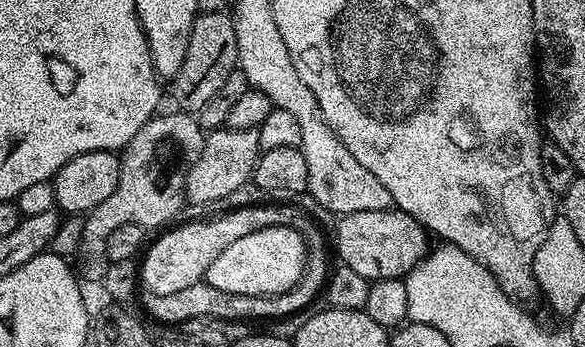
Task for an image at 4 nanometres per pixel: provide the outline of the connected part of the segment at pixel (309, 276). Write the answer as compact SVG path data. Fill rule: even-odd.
M262 203L232 209L229 213L218 213L210 218L210 221L174 224L162 232L166 233L153 246L150 244L144 250L145 262L142 260L139 265L139 281L144 288L146 285L154 293L154 297L146 299L145 309L155 320L162 321L162 326L181 327L184 326L184 321L197 321L200 317L210 317L213 321L261 321L264 317L280 319L308 310L308 305L316 297L322 296L331 272L331 249L330 246L329 249L325 246L325 233L317 226L316 219L311 214L304 213L297 203ZM272 225L291 227L299 231L305 241L305 270L294 289L270 297L256 297L231 295L202 283L211 263L215 263L215 259L219 259L219 254L227 251L231 243Z

